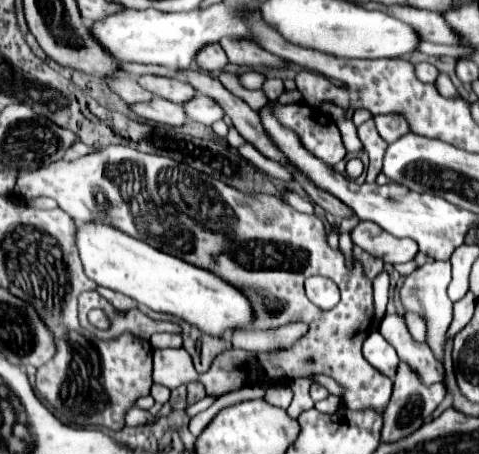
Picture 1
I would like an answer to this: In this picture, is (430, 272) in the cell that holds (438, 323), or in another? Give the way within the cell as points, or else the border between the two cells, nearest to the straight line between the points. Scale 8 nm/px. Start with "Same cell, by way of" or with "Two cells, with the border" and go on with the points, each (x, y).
Same cell, by way of (429, 298)

